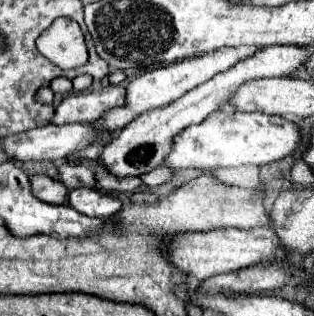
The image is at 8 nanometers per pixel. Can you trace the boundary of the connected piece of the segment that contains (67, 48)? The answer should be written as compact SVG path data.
M56 19L36 41L38 51L60 69L76 69L88 61L84 35L76 21Z

